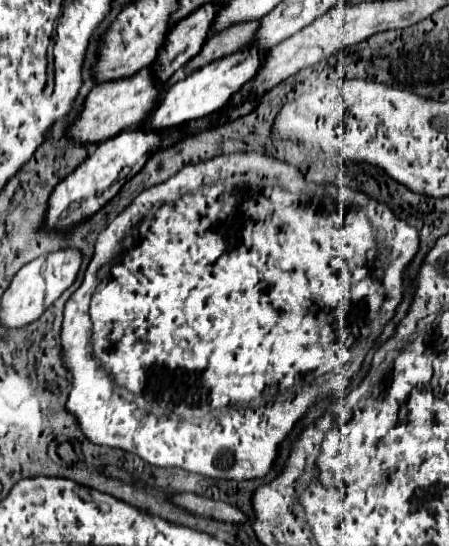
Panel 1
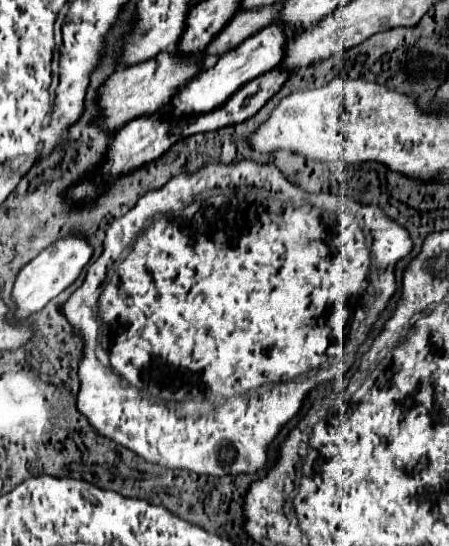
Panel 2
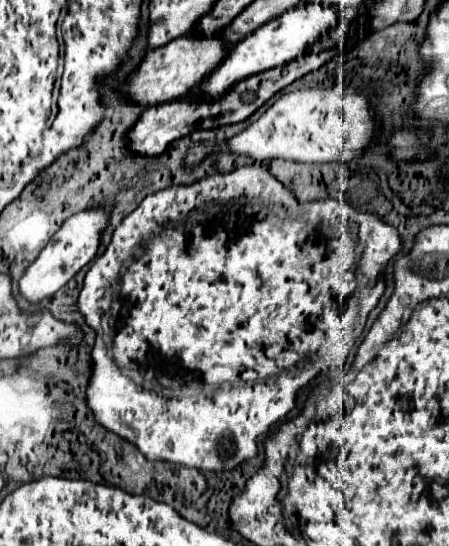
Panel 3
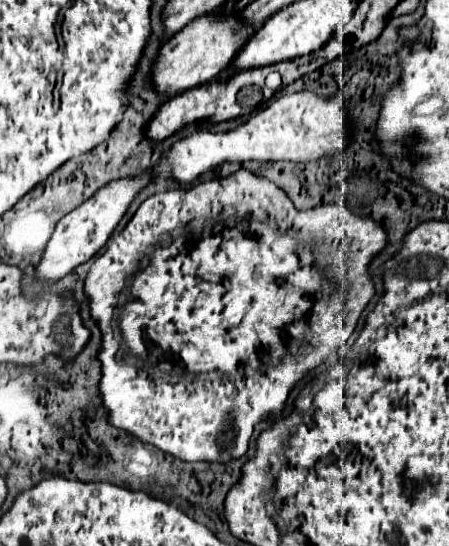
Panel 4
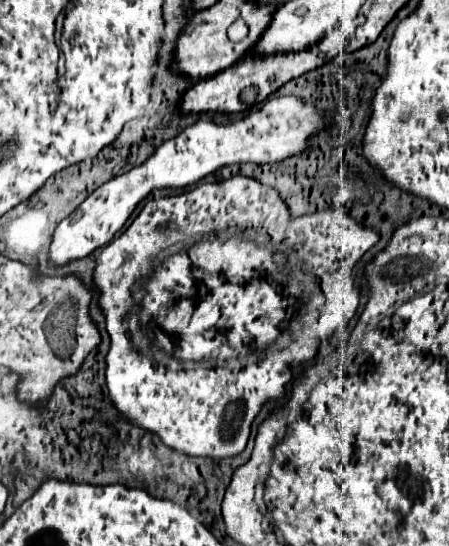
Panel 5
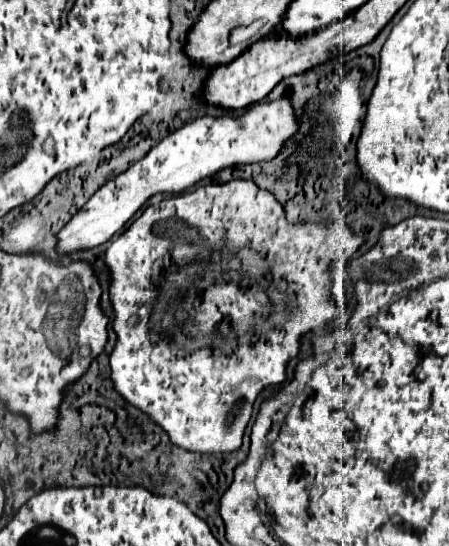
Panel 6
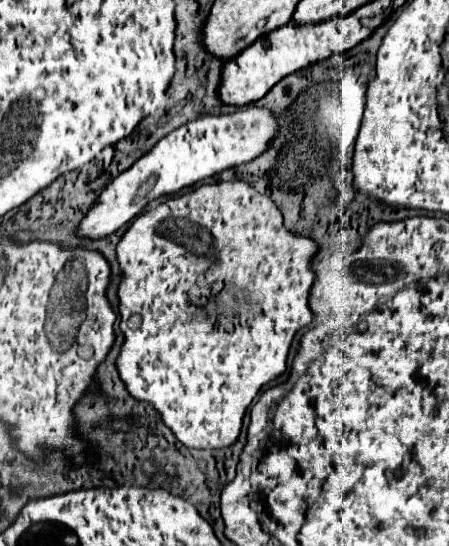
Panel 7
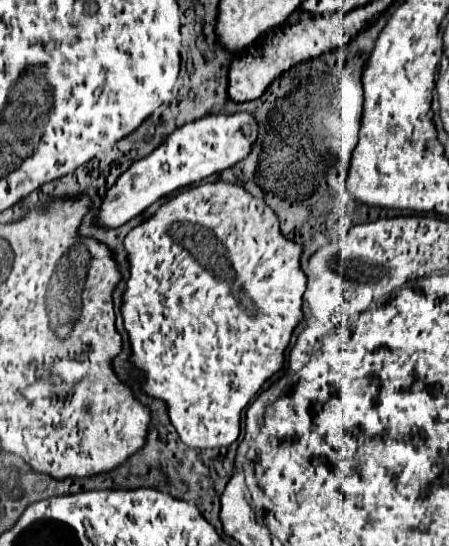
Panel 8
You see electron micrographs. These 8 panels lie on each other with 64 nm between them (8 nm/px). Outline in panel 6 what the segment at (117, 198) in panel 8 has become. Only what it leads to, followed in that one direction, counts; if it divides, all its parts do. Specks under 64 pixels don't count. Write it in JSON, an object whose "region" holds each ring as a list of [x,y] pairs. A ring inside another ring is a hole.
{"region":[[[290,98],[274,102],[258,102],[238,118],[196,118],[180,130],[166,136],[142,160],[132,164],[126,172],[106,182],[72,220],[56,234],[58,254],[74,254],[106,244],[138,210],[158,192],[184,192],[206,176],[220,172],[234,164],[252,164],[272,160],[280,154],[286,140],[298,134],[300,124]]]}

